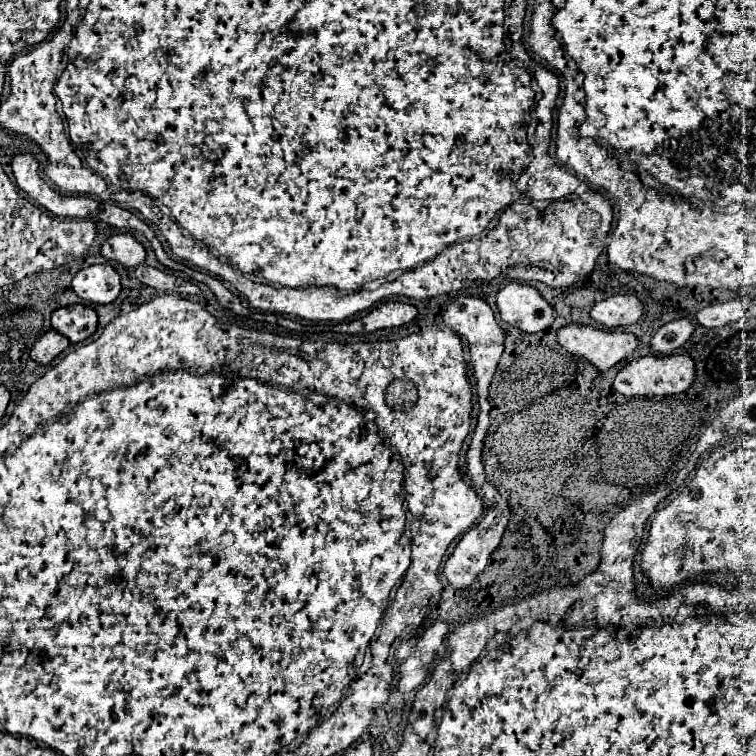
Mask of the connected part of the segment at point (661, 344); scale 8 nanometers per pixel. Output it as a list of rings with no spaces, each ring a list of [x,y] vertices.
[[[676,319],[663,325],[657,335],[653,335],[650,346],[655,355],[671,355],[675,349],[685,345],[695,333],[697,323],[691,319]]]

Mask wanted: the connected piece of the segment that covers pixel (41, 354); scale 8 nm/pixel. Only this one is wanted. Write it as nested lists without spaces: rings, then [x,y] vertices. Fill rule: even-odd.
[[[47,331],[31,349],[31,359],[39,365],[49,365],[57,355],[69,347],[69,339],[57,331]]]

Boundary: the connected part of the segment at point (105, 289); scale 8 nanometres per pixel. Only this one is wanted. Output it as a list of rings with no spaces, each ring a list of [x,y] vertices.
[[[91,265],[73,277],[73,291],[87,303],[111,303],[121,291],[119,273],[111,265]]]

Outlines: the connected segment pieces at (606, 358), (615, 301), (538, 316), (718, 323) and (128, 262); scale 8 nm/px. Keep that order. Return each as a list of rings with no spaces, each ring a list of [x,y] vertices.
[[[567,325],[557,331],[557,341],[573,355],[587,359],[599,371],[609,371],[639,347],[639,337],[623,331]]]
[[[615,295],[595,303],[591,309],[591,319],[607,329],[631,325],[641,319],[641,315],[643,303],[633,295]]]
[[[509,283],[497,293],[501,319],[523,333],[539,333],[553,325],[553,307],[531,285]]]
[[[729,299],[725,303],[709,305],[701,311],[697,311],[697,323],[707,329],[723,327],[723,325],[729,325],[729,323],[745,317],[747,307],[749,307],[749,301],[741,301],[741,299]]]
[[[123,233],[123,235],[113,235],[103,243],[101,255],[107,261],[121,263],[125,269],[135,269],[141,263],[145,263],[147,251],[141,245],[141,241],[137,241],[131,233]]]

